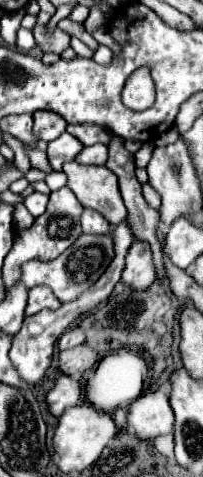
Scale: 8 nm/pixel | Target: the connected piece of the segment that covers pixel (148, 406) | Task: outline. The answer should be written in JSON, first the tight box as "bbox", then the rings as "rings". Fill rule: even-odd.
{"bbox":[127,383,173,439],"rings":[[[163,383],[157,391],[143,393],[129,407],[127,421],[139,439],[155,439],[171,433],[173,411],[169,403],[171,383]]]}

